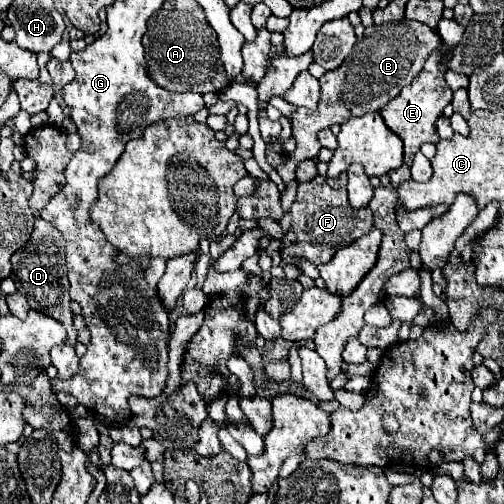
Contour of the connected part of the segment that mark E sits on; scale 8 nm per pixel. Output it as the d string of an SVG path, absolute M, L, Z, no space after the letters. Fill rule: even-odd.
M442 41L440 49L436 53L432 53L432 57L428 57L428 61L424 63L420 77L416 77L416 81L412 81L412 85L406 85L398 93L398 97L394 97L392 101L388 101L388 105L384 105L384 109L380 109L380 117L386 123L386 127L390 131L396 131L404 143L404 165L400 169L396 169L394 175L390 175L390 181L394 185L402 183L402 179L410 179L410 165L412 165L412 159L418 153L422 143L426 143L426 141L438 143L440 141L440 137L434 129L434 121L442 115L444 107L452 101L452 95L454 95L454 91L444 81L444 73L448 69L450 59L452 59L452 47L448 47ZM440 53L446 53L446 59L442 59Z

